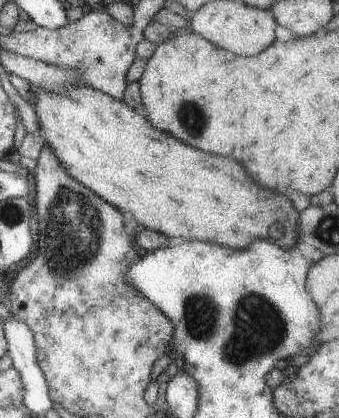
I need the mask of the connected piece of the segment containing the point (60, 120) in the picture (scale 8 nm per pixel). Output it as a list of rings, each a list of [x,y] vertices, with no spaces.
[[[31,85],[30,91],[29,102],[38,116],[39,132],[46,144],[53,149],[67,174],[83,186],[91,188],[97,196],[113,204],[117,210],[131,212],[141,226],[165,236],[207,240],[233,248],[249,246],[249,242],[252,243],[255,239],[269,239],[282,247],[299,244],[300,212],[297,212],[285,195],[273,194],[253,184],[253,180],[245,174],[245,168],[237,160],[213,156],[195,150],[179,142],[177,138],[167,138],[167,134],[161,134],[161,130],[153,130],[145,115],[127,106],[123,100],[117,100],[93,87],[71,85],[60,93],[54,93]]]

